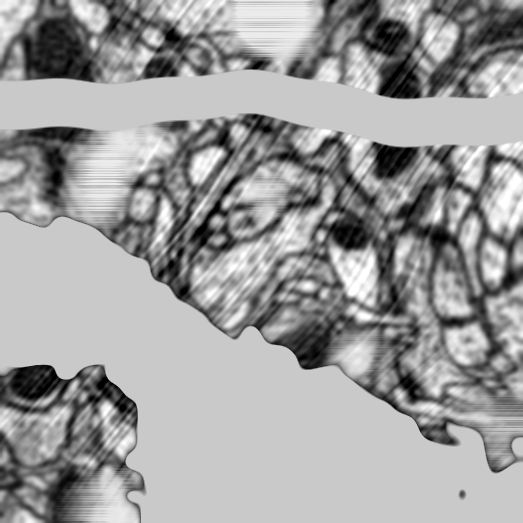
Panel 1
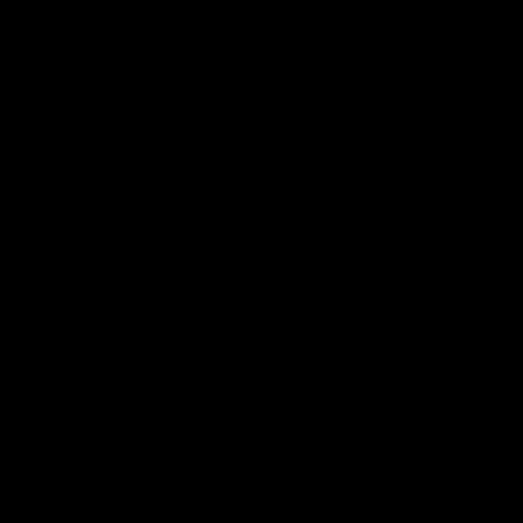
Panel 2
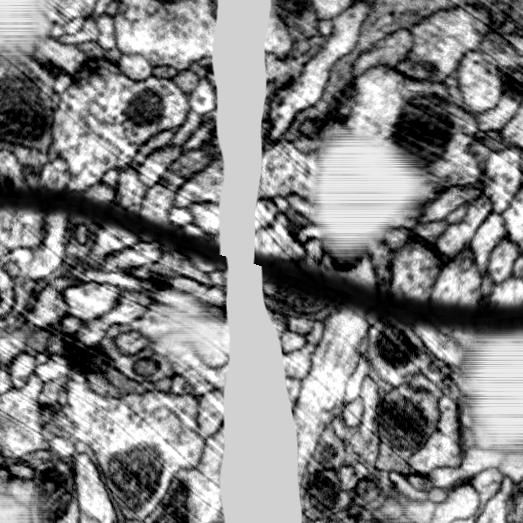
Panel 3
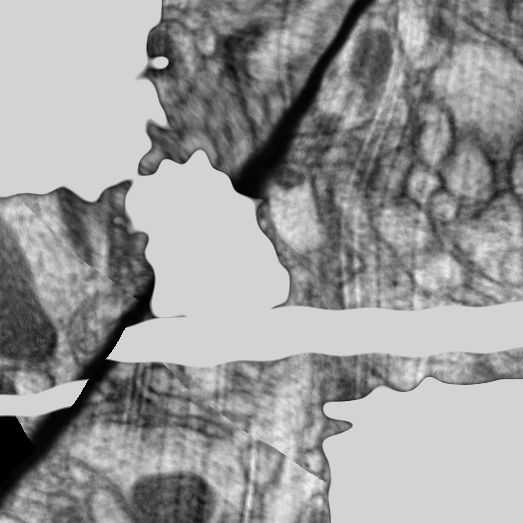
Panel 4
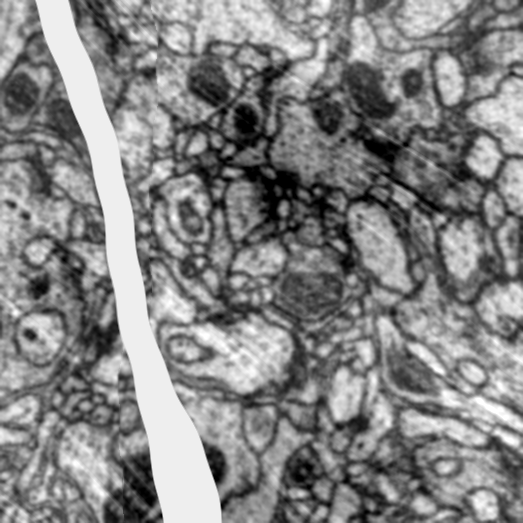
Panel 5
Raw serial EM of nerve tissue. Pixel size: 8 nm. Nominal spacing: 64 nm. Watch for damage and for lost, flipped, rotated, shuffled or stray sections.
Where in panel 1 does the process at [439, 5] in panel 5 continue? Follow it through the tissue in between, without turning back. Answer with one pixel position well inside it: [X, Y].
[401, 7]

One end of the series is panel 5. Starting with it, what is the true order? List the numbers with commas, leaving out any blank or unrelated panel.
5, 4, 3, 1

